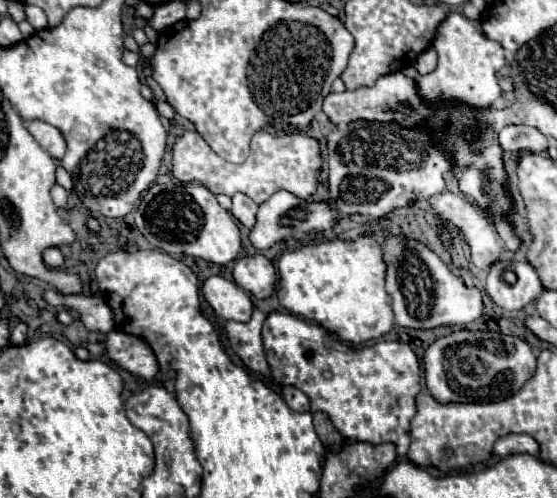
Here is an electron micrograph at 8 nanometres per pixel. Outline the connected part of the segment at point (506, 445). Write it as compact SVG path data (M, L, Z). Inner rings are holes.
M504 435L494 443L494 453L498 457L506 457L506 455L518 455L518 453L530 453L530 455L538 455L538 443L530 437L530 435Z

